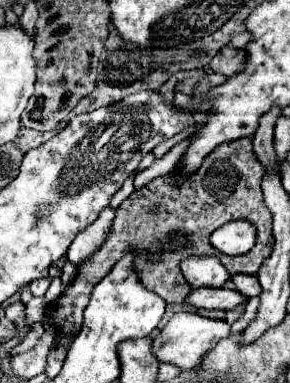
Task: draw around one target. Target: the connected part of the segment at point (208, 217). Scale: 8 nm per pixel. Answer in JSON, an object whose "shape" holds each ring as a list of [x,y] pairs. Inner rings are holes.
{"shape":[[[237,139],[233,143],[219,145],[201,165],[201,169],[183,181],[183,185],[175,185],[175,179],[171,175],[163,175],[153,179],[147,187],[141,191],[133,191],[131,197],[127,197],[119,209],[115,209],[115,223],[109,233],[109,239],[97,251],[87,263],[83,263],[77,269],[75,281],[67,287],[67,291],[55,301],[55,307],[51,307],[55,325],[61,335],[67,337],[67,345],[71,345],[71,339],[75,333],[79,333],[83,323],[83,309],[89,303],[93,287],[113,269],[117,263],[117,257],[125,255],[125,247],[129,245],[143,245],[151,247],[157,245],[161,237],[167,233],[179,231],[187,237],[189,249],[177,249],[163,255],[161,261],[153,263],[147,261],[147,257],[139,257],[137,271],[141,275],[141,281],[147,289],[153,289],[159,297],[163,297],[167,303],[183,303],[189,295],[189,285],[181,273],[179,263],[189,255],[215,255],[223,267],[229,271],[229,275],[257,275],[261,263],[269,257],[273,251],[273,233],[271,233],[271,213],[263,201],[261,193],[261,179],[263,179],[263,165],[257,161],[251,149],[251,139]],[[233,219],[245,219],[251,221],[257,227],[257,241],[255,247],[239,257],[227,257],[219,253],[215,247],[211,247],[209,237],[215,229],[225,225]]]}

